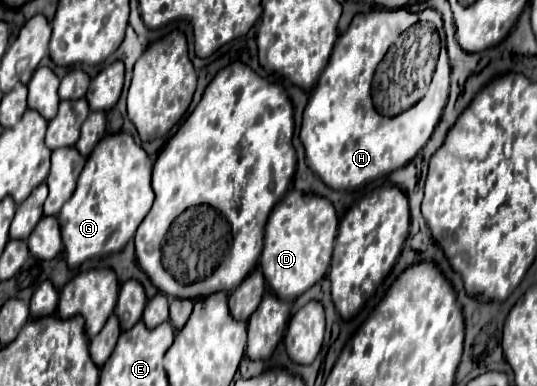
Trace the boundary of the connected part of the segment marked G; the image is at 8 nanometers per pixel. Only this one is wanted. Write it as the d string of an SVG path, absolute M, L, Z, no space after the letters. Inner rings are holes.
M128 132L104 136L88 156L78 178L78 188L58 214L64 254L70 268L98 254L120 252L150 212L154 190L150 186L152 160Z

